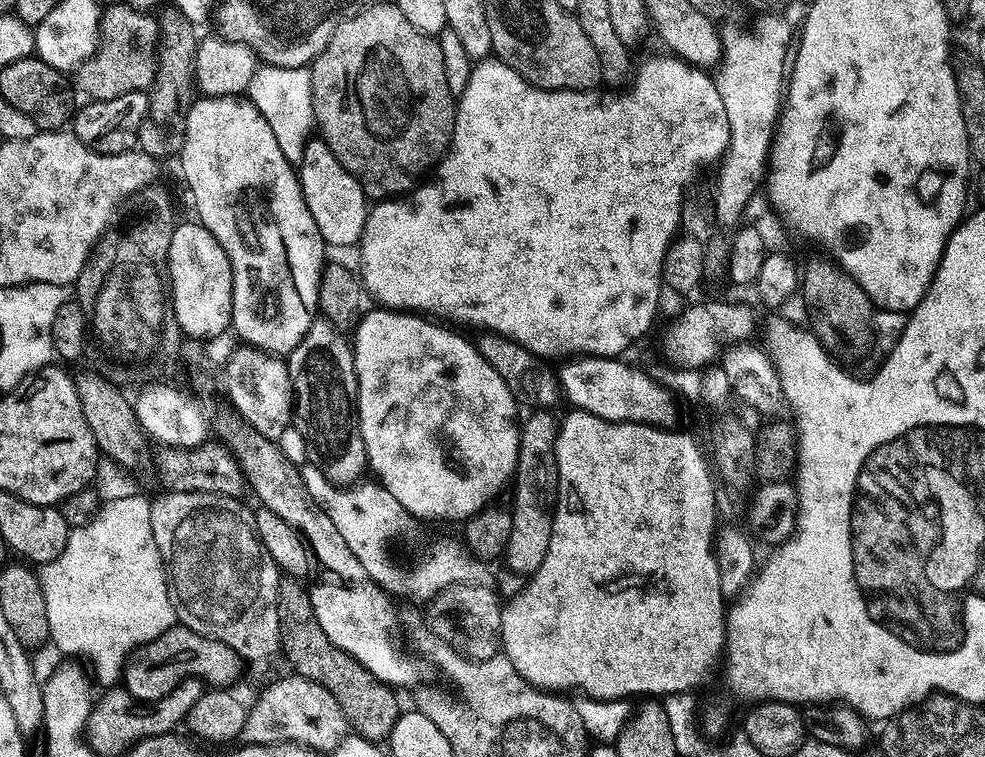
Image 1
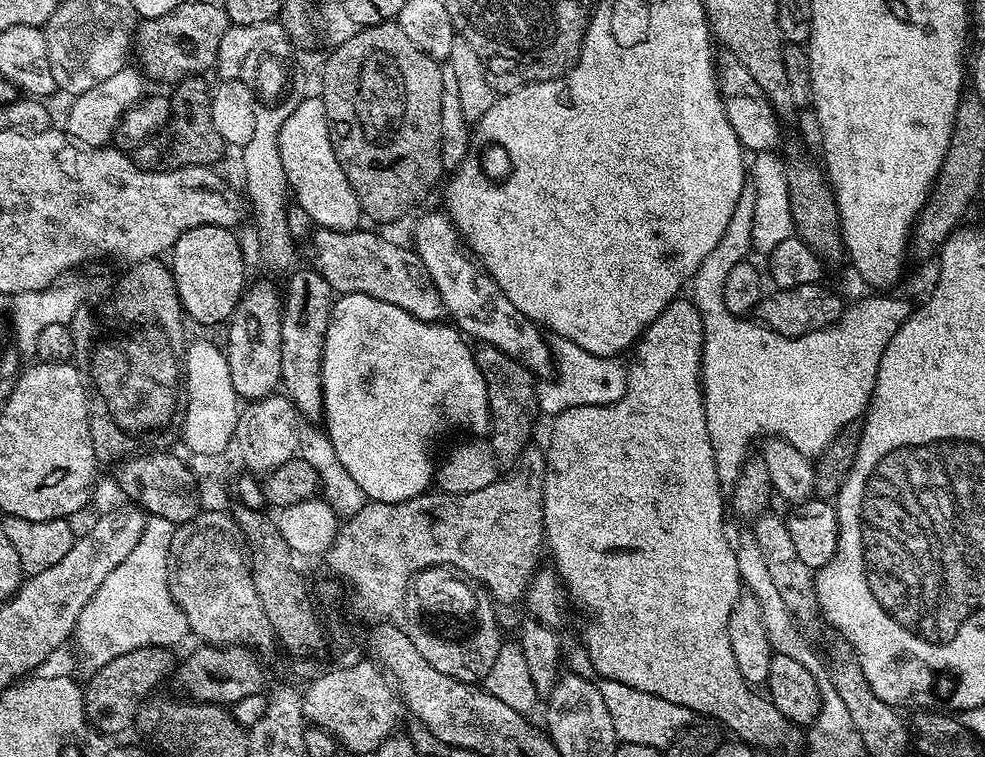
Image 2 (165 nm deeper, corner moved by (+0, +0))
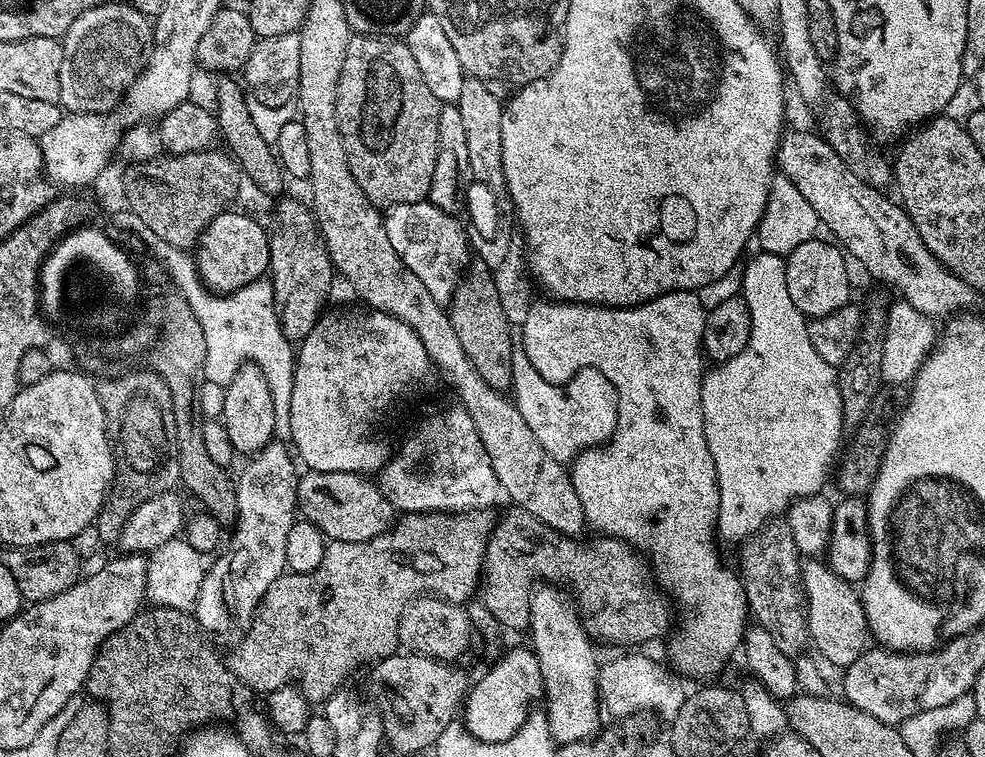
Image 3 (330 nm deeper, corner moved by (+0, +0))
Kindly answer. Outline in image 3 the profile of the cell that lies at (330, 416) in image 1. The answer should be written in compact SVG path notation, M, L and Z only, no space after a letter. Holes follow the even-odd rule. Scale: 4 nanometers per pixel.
M281 199L276 208L276 220L280 230L271 237L272 263L270 281L276 299L277 314L280 316L281 330L291 342L305 340L314 330L325 311L328 291L332 288L334 265L328 257L328 248L321 236L313 209L300 200Z

